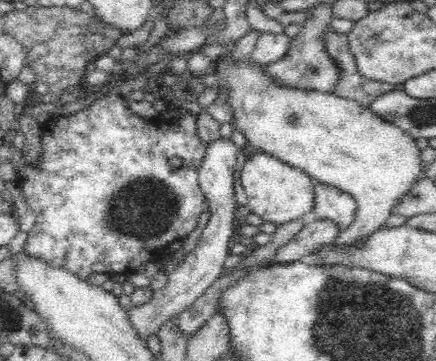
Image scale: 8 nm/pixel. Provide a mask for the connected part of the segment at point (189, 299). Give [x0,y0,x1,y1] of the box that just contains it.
[128,138,239,339]

